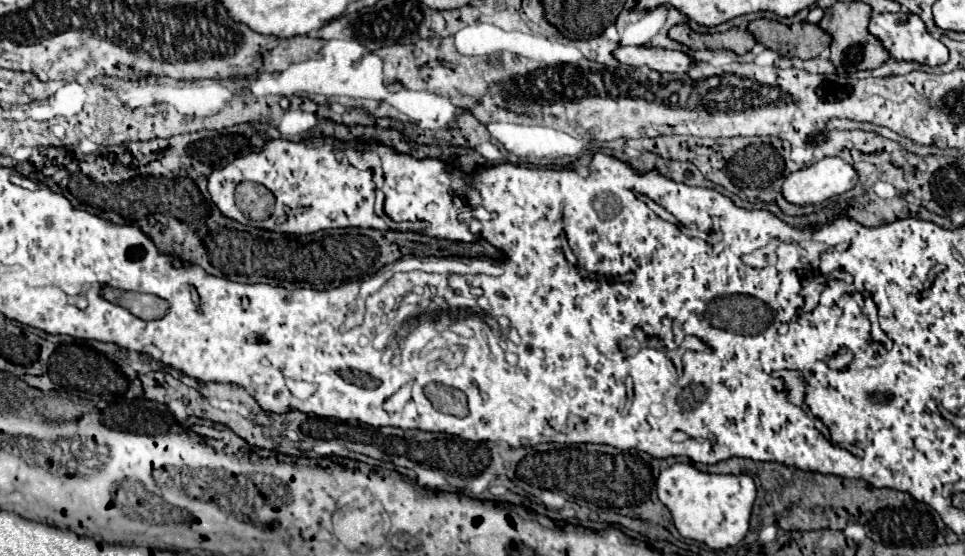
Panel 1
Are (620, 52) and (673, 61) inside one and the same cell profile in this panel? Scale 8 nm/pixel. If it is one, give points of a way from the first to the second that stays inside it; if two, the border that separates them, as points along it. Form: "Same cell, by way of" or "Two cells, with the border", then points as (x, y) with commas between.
Same cell, by way of (646, 56)

